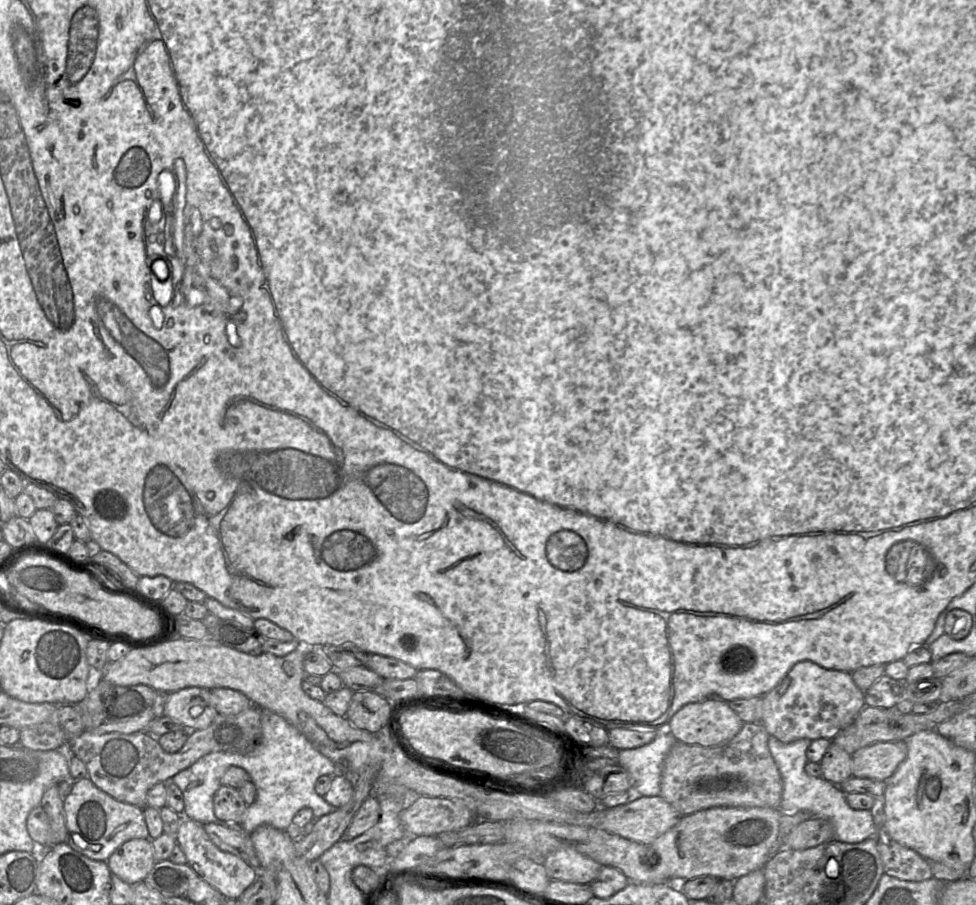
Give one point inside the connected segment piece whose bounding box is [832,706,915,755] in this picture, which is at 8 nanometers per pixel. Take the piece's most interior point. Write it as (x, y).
(872, 725)

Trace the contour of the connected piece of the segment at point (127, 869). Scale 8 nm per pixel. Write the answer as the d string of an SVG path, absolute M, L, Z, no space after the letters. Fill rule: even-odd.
M135 838L124 842L106 861L112 875L129 885L143 882L156 863L150 838Z

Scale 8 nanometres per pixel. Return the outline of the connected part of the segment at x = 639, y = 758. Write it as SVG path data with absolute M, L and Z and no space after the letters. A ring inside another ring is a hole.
M664 729L645 746L619 751L619 765L633 779L633 797L660 796L663 763L676 743L677 739Z

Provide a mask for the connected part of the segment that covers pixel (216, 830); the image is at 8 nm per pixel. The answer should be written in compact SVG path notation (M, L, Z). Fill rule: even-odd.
M216 823L203 824L209 839L222 851L234 854L259 871L259 861L250 834L220 826Z

